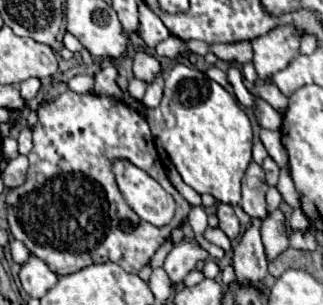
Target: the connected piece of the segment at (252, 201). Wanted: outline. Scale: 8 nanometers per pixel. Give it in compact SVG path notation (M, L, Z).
M254 161L250 163L244 179L242 179L242 201L240 207L252 217L252 219L264 219L268 215L264 195L268 191L264 171Z

